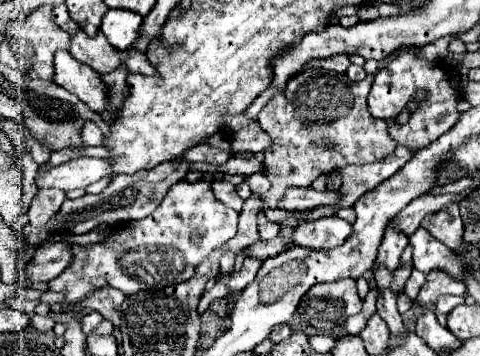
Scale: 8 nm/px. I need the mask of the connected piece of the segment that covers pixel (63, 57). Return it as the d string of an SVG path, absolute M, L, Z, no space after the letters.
M60 50L54 58L56 68L56 84L66 88L68 92L76 94L90 110L104 112L106 110L106 98L108 88L98 72L94 72L90 66L74 60L68 50Z

